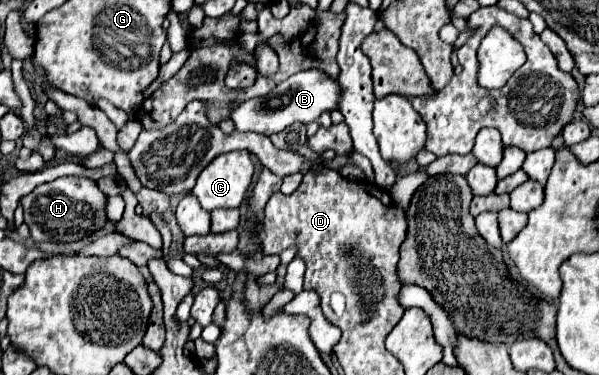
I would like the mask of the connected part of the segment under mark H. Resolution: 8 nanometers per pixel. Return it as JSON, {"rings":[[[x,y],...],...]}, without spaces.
{"rings":[[[62,176],[54,182],[40,184],[36,190],[22,198],[24,222],[28,224],[34,242],[70,244],[84,240],[104,228],[104,224],[108,222],[106,202],[108,202],[106,194],[96,186],[94,180]]]}

